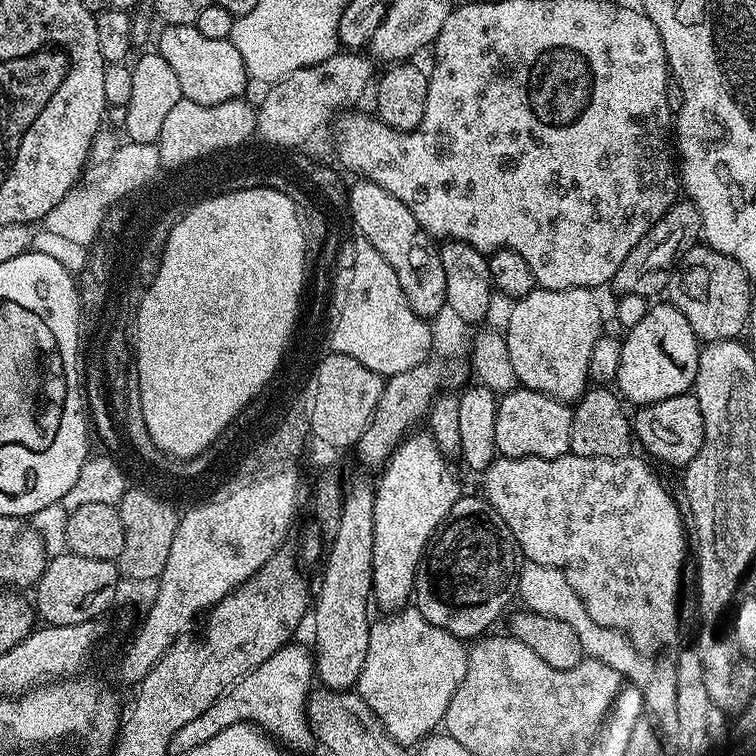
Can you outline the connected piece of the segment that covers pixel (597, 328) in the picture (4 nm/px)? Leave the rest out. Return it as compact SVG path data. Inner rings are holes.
M537 288L515 301L504 326L510 364L525 388L546 393L567 404L579 400L589 387L590 353L602 335L602 310L589 288L550 291Z

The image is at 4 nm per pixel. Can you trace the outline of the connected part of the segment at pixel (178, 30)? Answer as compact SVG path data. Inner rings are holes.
M169 24L161 29L156 44L154 40L154 48L162 58L166 58L166 63L174 70L183 99L198 102L206 107L214 106L218 102L238 100L245 95L244 87L250 84L250 77L242 62L242 54L238 54L238 50L234 50L231 39L206 38L204 35L198 34L195 24Z

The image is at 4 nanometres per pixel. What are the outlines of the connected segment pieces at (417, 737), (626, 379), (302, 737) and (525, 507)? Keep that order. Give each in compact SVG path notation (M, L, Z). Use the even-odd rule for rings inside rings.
M405 606L391 614L385 615L383 618L385 620L373 619L368 625L366 662L362 662L362 670L360 671L359 678L356 679L354 688L355 691L359 692L360 697L366 702L366 706L370 706L372 713L380 719L381 726L388 731L390 738L394 738L394 742L398 742L405 746L416 746L423 741L425 736L437 731L437 729L441 727L446 710L450 706L450 698L454 694L454 690L458 690L458 686L466 674L466 666L468 665L468 648L466 647L465 641L459 640L454 634L450 634L446 630L442 630L430 622L426 622L426 618L422 618L422 614L415 608L415 606Z
M671 302L663 303L653 303L645 317L633 328L627 329L628 337L622 340L622 362L618 362L614 384L619 395L632 406L685 395L696 382L701 341L696 339L694 330L690 330L690 322L686 322L682 310L675 308Z
M289 642L278 649L262 662L262 666L247 672L219 696L206 714L194 718L194 722L186 722L186 726L182 726L172 739L170 750L182 754L186 749L193 749L214 738L214 734L218 734L218 730L226 730L226 726L251 722L257 728L263 728L283 747L291 748L293 753L306 751L314 744L312 726L308 722L308 694L314 687L314 656L309 649L307 652L296 643Z
M571 454L558 458L534 458L533 456L510 458L497 455L492 464L482 472L485 492L483 495L489 506L512 531L519 555L525 561L557 568L578 594L582 606L586 606L586 614L590 614L590 618L594 618L598 626L617 628L638 651L652 654L657 651L655 648L670 647L680 636L680 579L684 576L684 524L680 521L680 512L676 509L671 494L664 489L663 482L652 473L653 465L647 459L639 460L638 456L633 454L615 460L614 458L586 458Z

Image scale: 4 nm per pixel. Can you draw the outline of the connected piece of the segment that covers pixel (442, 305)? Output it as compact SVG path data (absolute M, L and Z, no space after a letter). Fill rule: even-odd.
M360 184L352 192L352 209L355 212L353 225L355 231L386 262L390 262L394 275L402 285L402 294L406 294L406 302L410 302L410 310L414 314L425 318L433 318L441 311L445 311L448 299L446 298L446 274L442 271L442 258L437 241L428 235L427 230L390 194L382 190L382 186L373 187L371 184Z

